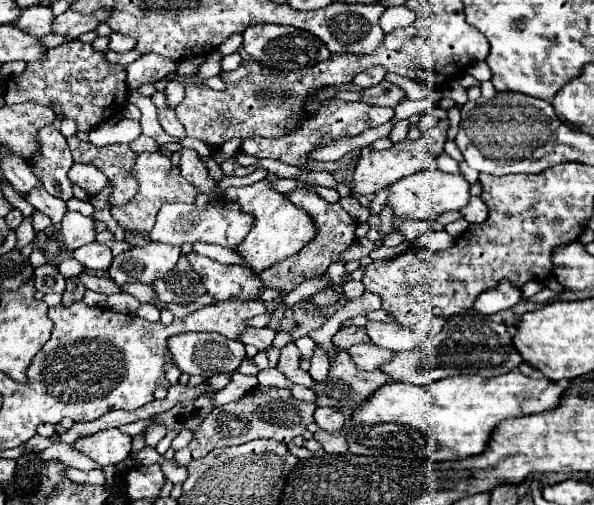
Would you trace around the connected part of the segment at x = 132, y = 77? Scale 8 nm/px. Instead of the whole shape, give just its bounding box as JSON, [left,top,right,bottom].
[127,53,179,89]

